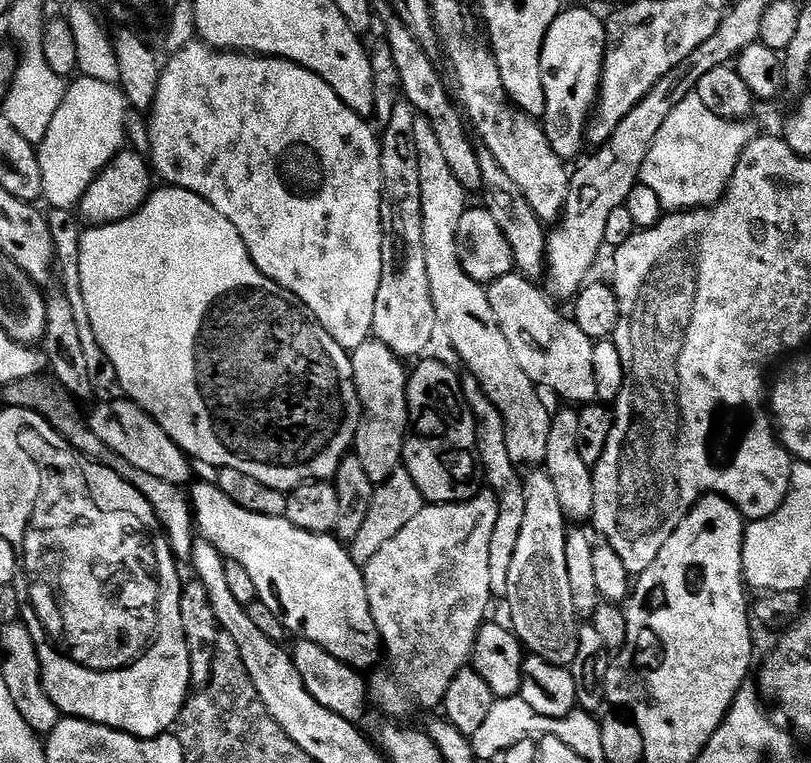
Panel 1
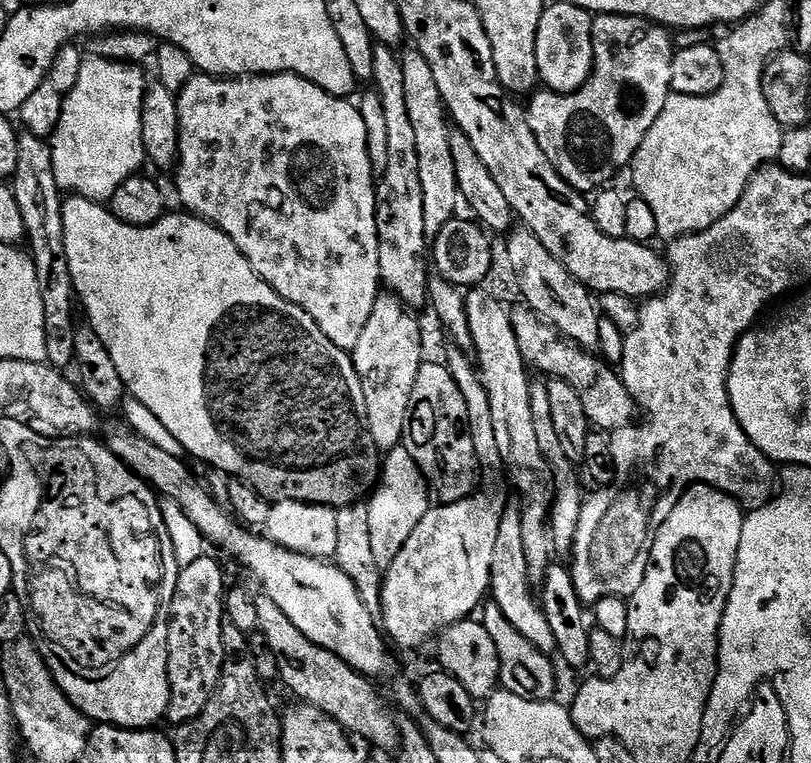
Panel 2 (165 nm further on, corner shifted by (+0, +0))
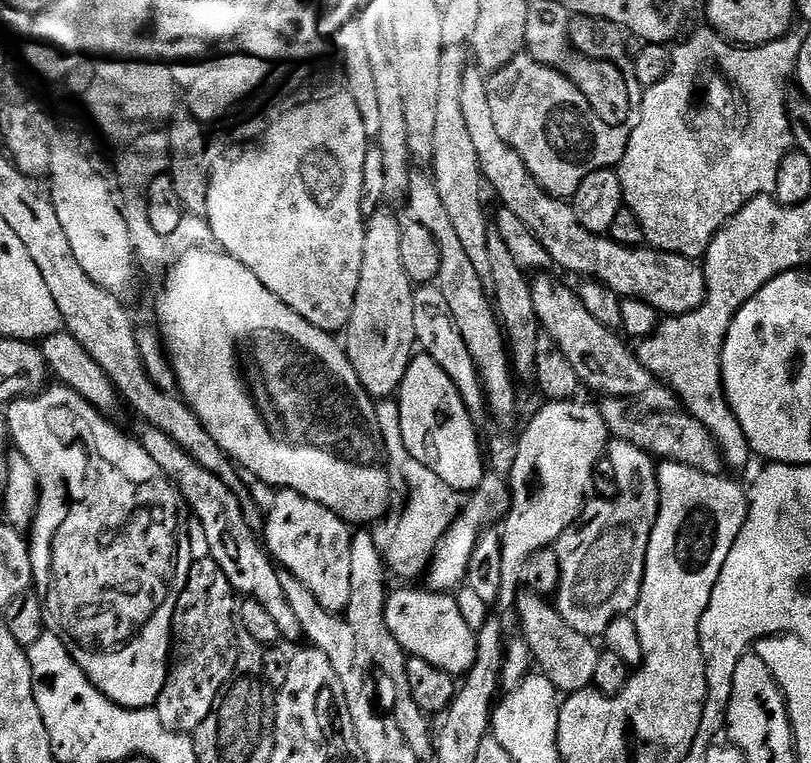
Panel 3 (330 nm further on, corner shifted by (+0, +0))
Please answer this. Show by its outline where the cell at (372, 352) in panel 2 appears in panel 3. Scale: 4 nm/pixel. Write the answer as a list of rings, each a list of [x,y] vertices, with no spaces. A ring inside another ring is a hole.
[[[388,211],[373,213],[366,224],[368,253],[364,255],[364,289],[358,304],[360,341],[356,344],[356,356],[354,352],[358,378],[373,398],[392,398],[401,391],[417,359],[420,339],[417,289],[402,262],[404,228],[396,221],[395,214]]]

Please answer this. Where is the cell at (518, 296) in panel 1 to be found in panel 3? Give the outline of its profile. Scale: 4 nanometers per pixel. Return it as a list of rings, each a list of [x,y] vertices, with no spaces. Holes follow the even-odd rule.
[[[608,398],[603,403],[599,405],[600,413],[604,421],[608,423],[609,433],[617,441],[632,444],[657,461],[690,466],[694,470],[702,470],[702,474],[718,476],[725,471],[726,461],[723,452],[720,451],[720,444],[712,437],[710,430],[706,430],[706,426],[702,426],[702,422],[698,422],[692,416],[687,415],[682,418],[668,416],[639,420],[635,416],[637,413],[633,411],[627,401]]]

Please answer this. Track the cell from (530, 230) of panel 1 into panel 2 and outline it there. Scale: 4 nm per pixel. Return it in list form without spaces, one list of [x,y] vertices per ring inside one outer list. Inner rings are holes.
[[[513,227],[512,231],[507,233],[506,240],[508,240],[508,260],[512,263],[513,270],[516,271],[516,280],[520,283],[521,294],[528,299],[525,300],[527,307],[548,323],[553,324],[560,331],[561,336],[573,340],[581,348],[585,350],[599,349],[599,320],[602,316],[598,311],[597,301],[589,288],[582,282],[578,282],[574,278],[574,274],[570,274],[570,270],[566,270],[566,266],[562,266],[562,262],[558,262],[558,258],[554,258],[554,254],[550,254],[550,250],[546,250],[546,246],[542,246],[542,242],[538,242],[538,238],[529,228]]]

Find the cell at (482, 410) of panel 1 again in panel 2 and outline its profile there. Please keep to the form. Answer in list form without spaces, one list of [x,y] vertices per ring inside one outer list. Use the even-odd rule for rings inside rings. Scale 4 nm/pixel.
[[[516,502],[509,503],[504,509],[502,526],[498,528],[498,543],[494,546],[494,566],[492,567],[491,599],[506,614],[506,622],[522,634],[538,650],[549,654],[557,651],[556,640],[550,622],[544,613],[543,603],[537,597],[532,597],[534,581],[526,564],[526,546],[522,542],[522,518],[520,517],[521,505]]]

